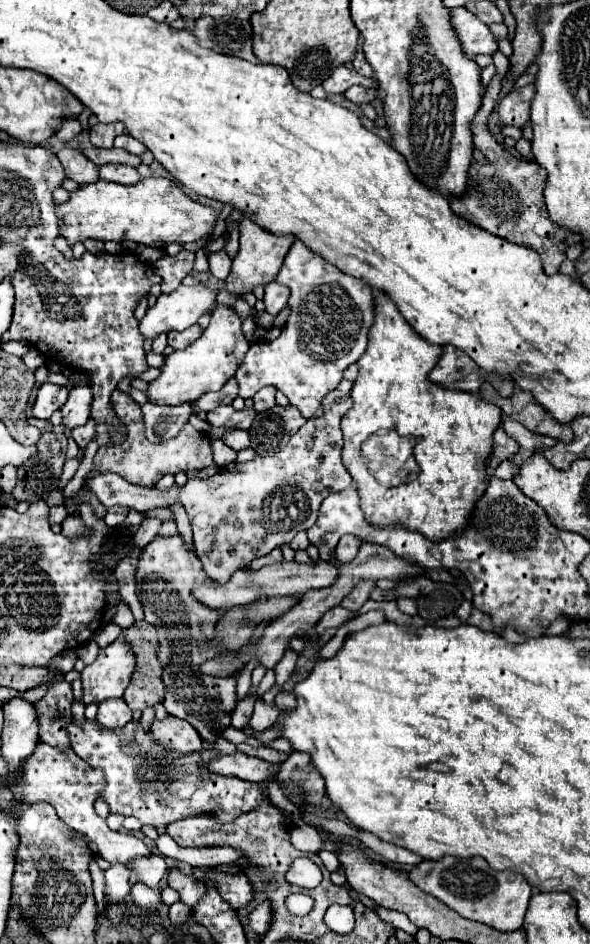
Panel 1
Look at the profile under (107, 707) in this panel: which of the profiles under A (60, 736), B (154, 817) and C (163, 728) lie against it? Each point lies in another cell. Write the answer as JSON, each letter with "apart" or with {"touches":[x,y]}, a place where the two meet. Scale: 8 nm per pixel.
{"A":"apart","B":{"touches":[112,727]},"C":"apart"}

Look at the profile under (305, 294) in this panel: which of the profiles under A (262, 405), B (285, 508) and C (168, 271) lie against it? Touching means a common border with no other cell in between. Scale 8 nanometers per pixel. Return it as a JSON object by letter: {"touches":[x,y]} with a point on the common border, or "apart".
{"A":{"touches":[266,386]},"B":{"touches":[320,403]},"C":"apart"}

